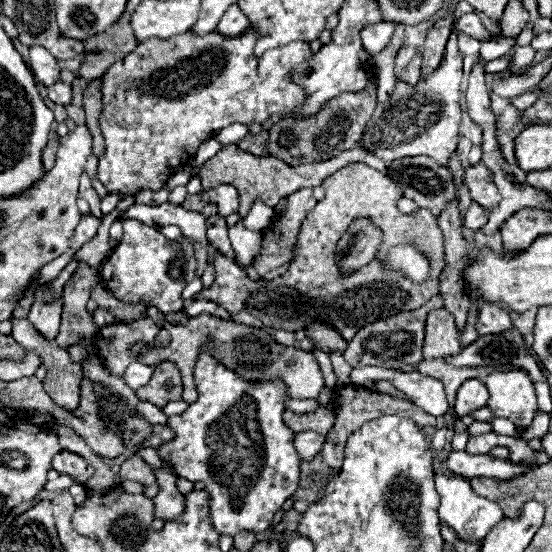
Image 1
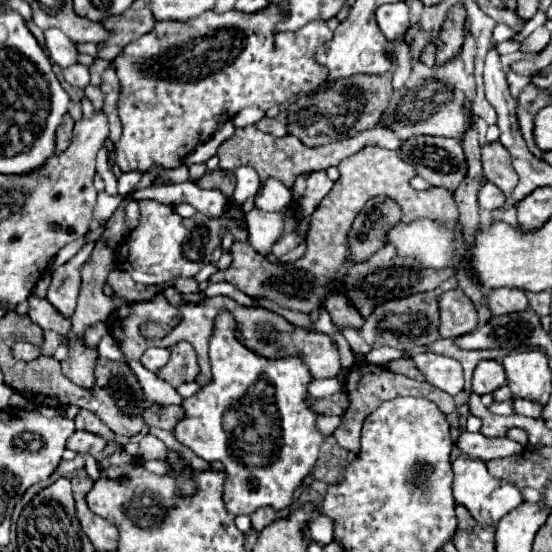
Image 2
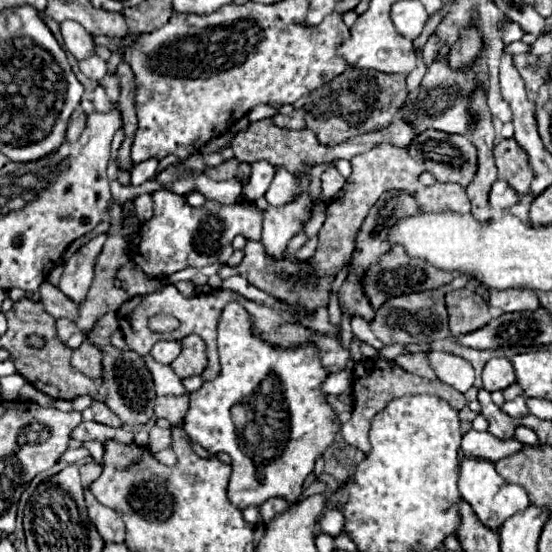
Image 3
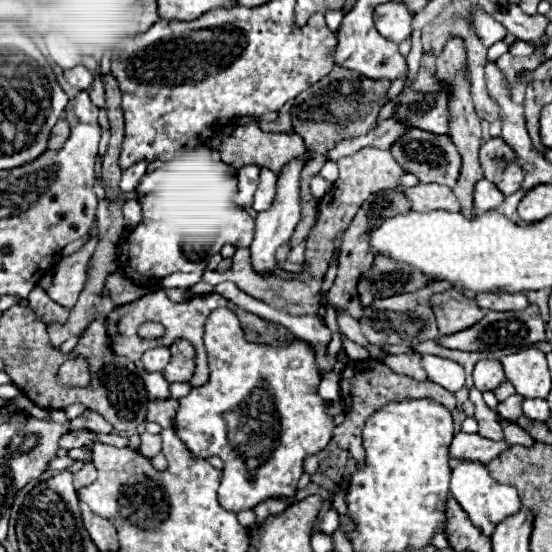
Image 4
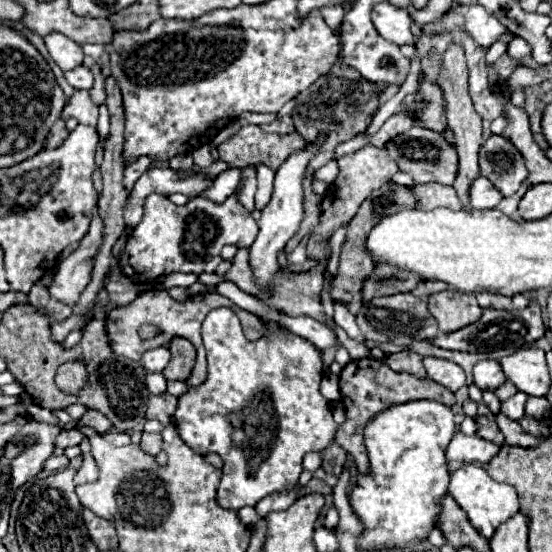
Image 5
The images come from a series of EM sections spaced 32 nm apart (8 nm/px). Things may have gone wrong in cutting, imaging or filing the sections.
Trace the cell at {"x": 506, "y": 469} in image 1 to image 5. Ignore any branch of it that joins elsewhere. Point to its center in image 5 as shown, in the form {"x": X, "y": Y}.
{"x": 463, "y": 449}

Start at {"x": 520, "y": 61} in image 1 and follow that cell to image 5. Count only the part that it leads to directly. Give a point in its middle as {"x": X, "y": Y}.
{"x": 518, "y": 49}

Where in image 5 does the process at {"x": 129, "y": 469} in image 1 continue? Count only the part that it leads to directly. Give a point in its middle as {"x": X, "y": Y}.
{"x": 154, "y": 442}

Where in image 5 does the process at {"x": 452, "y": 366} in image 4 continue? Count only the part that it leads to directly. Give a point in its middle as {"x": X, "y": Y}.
{"x": 443, "y": 372}

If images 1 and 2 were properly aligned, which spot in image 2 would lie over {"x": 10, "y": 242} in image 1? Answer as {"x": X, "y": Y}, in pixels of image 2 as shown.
{"x": 27, "y": 224}

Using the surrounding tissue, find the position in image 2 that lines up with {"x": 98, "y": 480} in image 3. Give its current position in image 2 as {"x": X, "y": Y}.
{"x": 90, "y": 488}

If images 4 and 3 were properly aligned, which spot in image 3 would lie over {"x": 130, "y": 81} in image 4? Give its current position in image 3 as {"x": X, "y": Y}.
{"x": 145, "y": 73}

